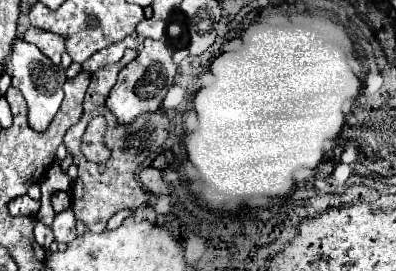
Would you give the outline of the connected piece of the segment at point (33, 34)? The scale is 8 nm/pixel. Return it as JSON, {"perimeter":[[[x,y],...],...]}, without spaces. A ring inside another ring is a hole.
{"perimeter":[[[30,27],[24,35],[24,39],[28,43],[34,43],[54,65],[60,66],[60,57],[66,51],[66,39],[62,39],[60,35],[42,31],[38,27]]]}

